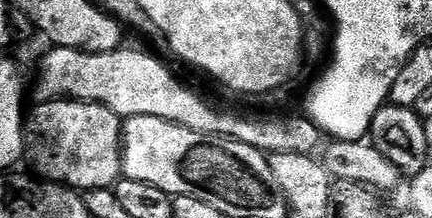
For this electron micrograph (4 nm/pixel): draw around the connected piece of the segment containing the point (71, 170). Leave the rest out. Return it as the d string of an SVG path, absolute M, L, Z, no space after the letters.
M49 101L38 106L39 110L29 117L29 157L35 160L38 176L48 181L58 181L76 191L112 188L120 180L125 169L125 125L124 122L109 107L94 105L92 101Z

